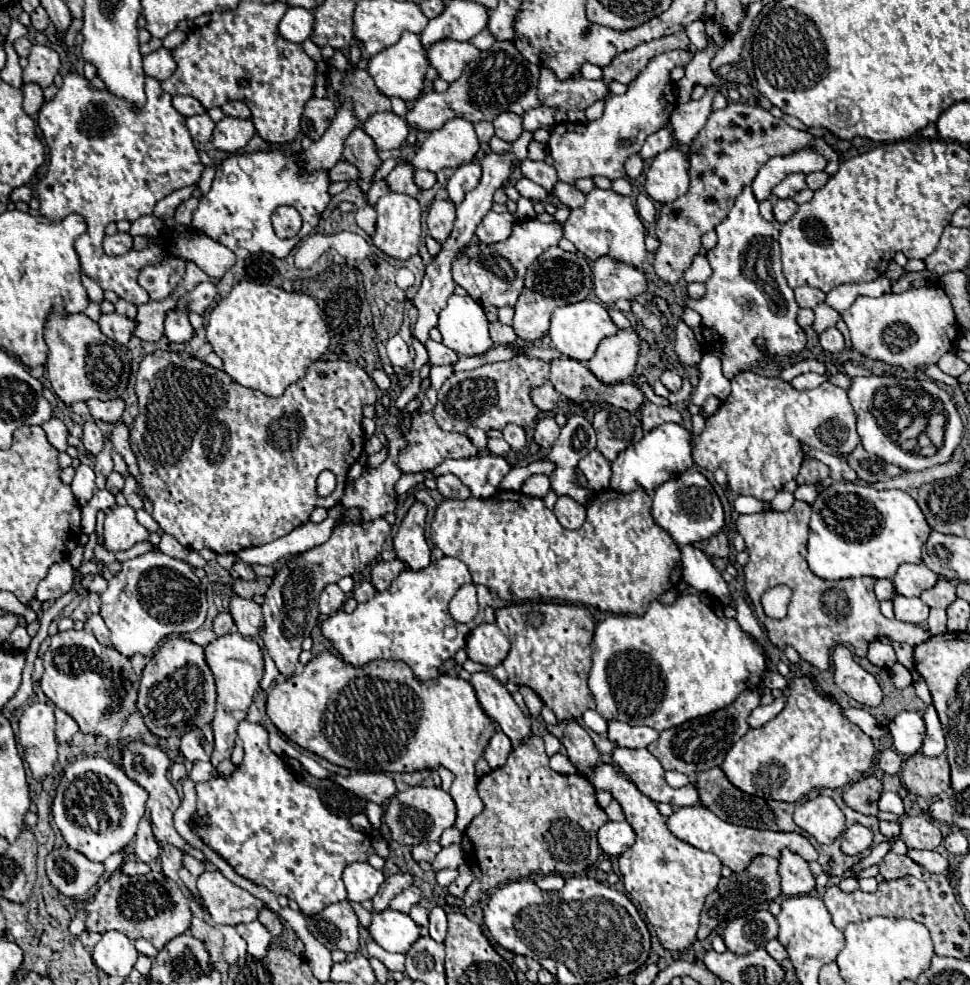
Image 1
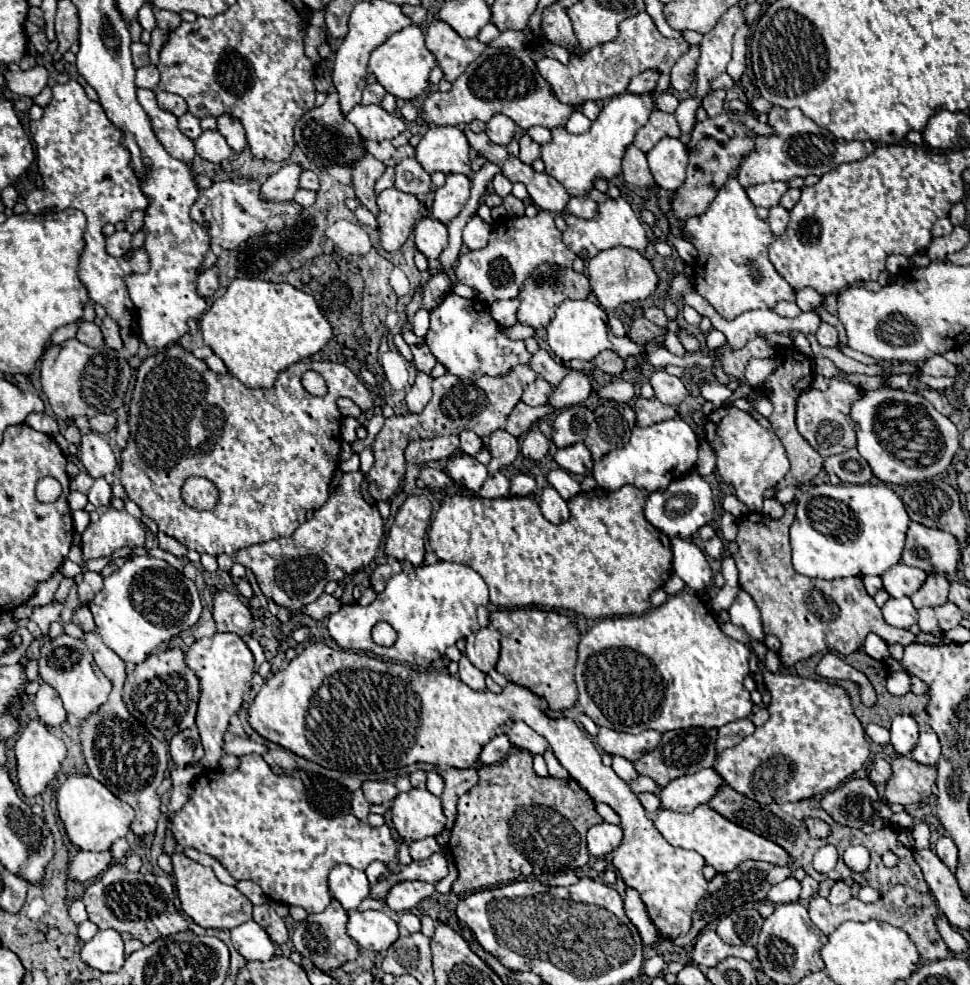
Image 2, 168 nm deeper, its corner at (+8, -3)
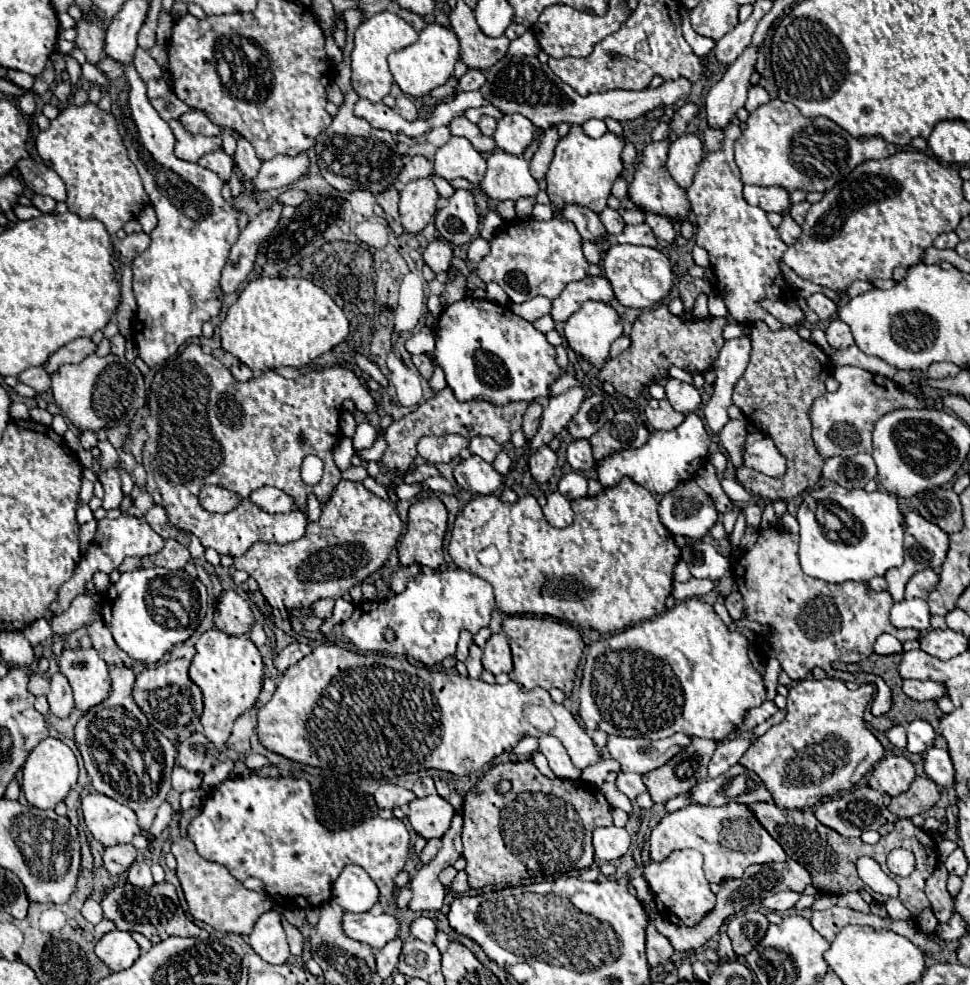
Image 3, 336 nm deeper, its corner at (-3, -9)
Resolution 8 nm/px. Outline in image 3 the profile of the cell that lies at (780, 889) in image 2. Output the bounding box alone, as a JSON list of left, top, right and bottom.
[763,890,801,912]

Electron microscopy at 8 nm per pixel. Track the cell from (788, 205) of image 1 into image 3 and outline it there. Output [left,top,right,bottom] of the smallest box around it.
[777,214,801,246]

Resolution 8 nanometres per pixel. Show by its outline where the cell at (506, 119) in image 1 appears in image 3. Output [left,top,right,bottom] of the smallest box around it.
[493,114,535,156]

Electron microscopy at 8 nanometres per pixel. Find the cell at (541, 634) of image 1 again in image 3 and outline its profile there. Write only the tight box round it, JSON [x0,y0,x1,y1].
[503,616,585,696]

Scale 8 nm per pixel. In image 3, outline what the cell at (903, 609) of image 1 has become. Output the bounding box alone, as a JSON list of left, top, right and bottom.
[891,598,929,632]

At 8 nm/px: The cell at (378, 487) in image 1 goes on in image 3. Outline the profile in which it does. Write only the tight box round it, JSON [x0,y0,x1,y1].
[381,386,529,476]

